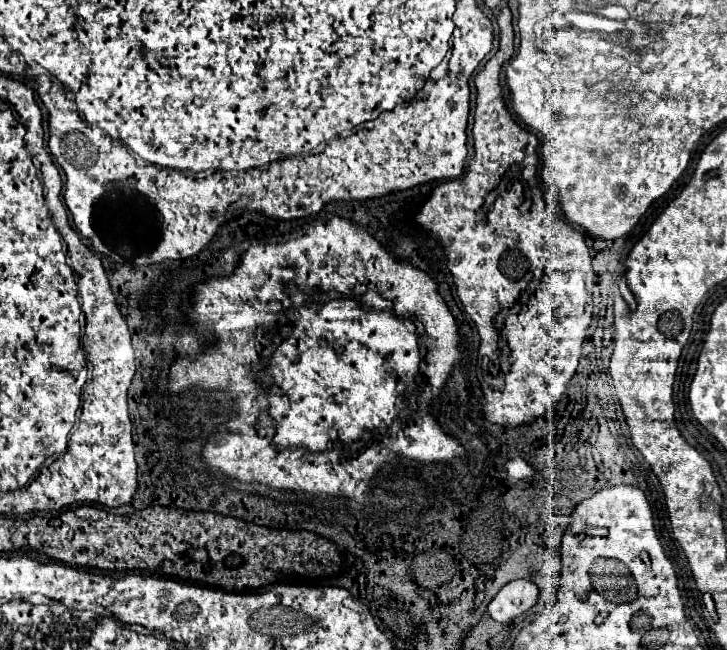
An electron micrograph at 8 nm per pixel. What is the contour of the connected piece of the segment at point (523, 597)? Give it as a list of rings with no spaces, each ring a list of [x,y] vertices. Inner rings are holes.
[[[509,582],[489,604],[489,616],[497,622],[511,622],[527,612],[539,598],[533,582]]]

